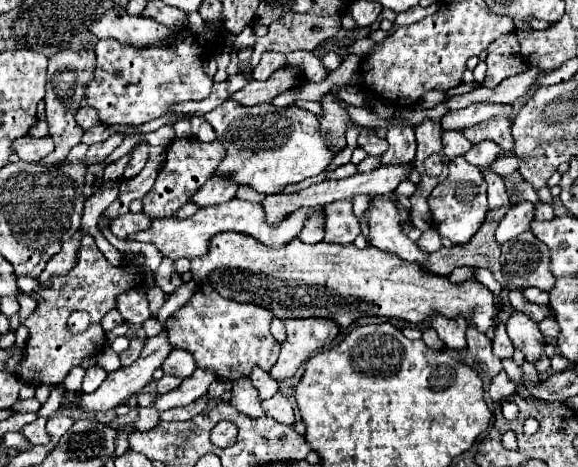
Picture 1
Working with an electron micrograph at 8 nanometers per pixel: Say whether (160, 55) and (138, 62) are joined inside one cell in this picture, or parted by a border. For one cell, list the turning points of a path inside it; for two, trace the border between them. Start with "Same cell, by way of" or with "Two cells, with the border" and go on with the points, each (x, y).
Same cell, by way of (145, 53)

